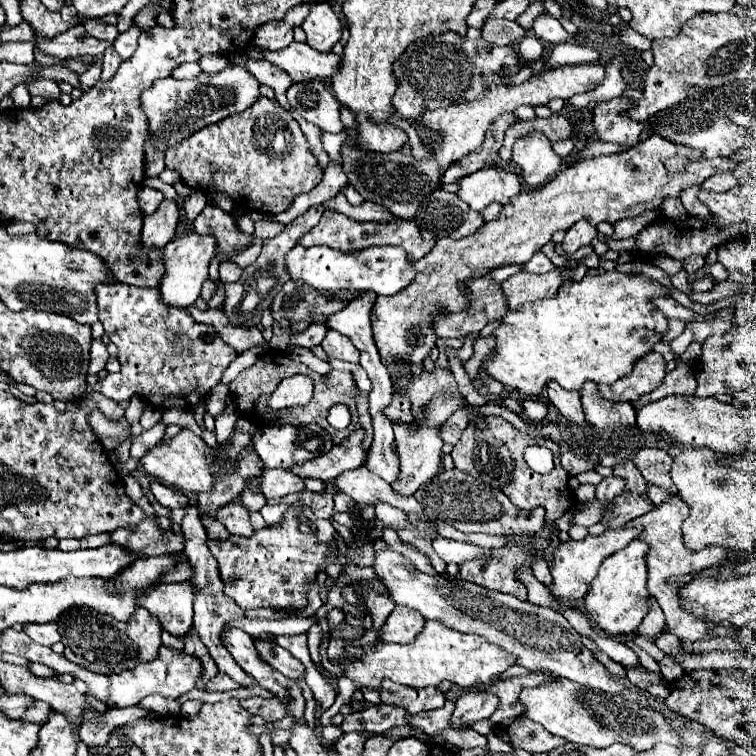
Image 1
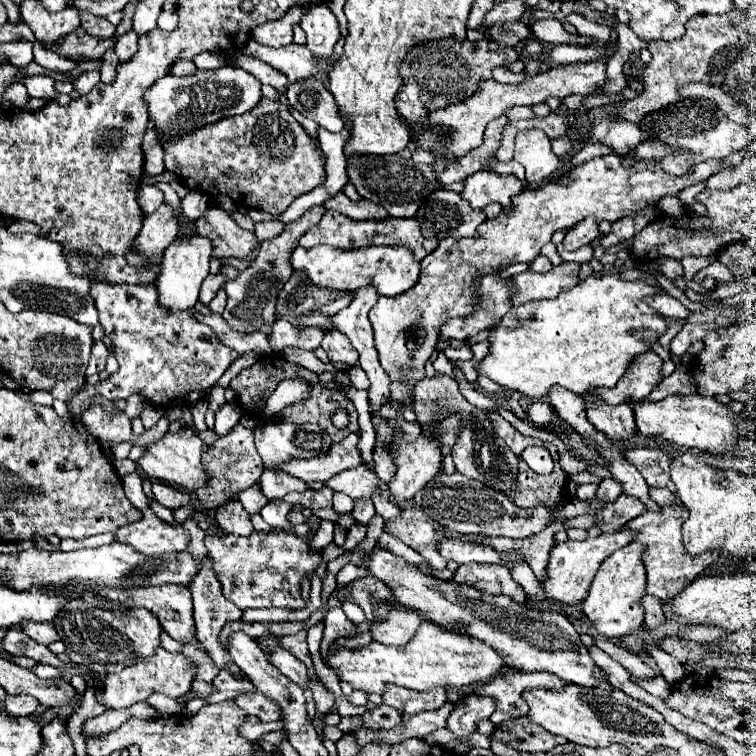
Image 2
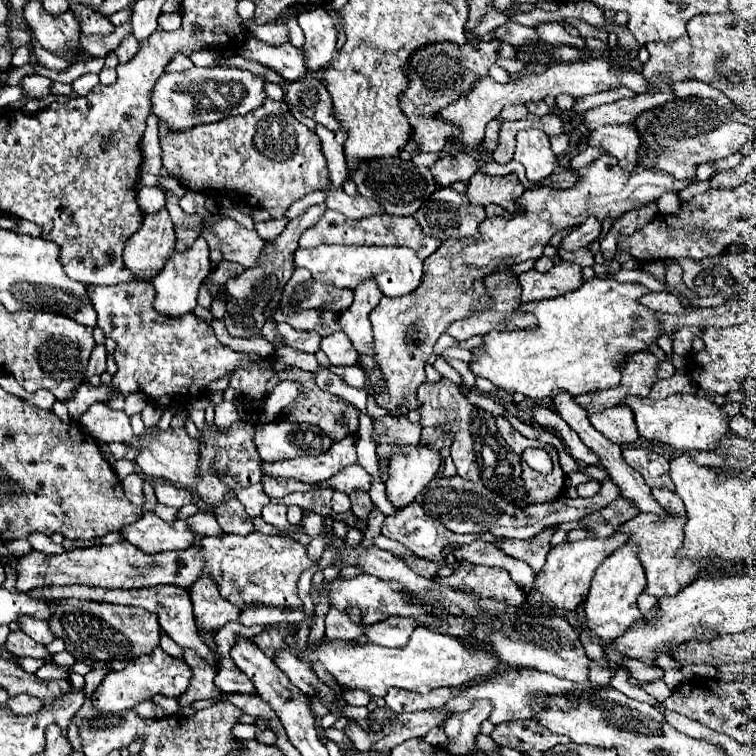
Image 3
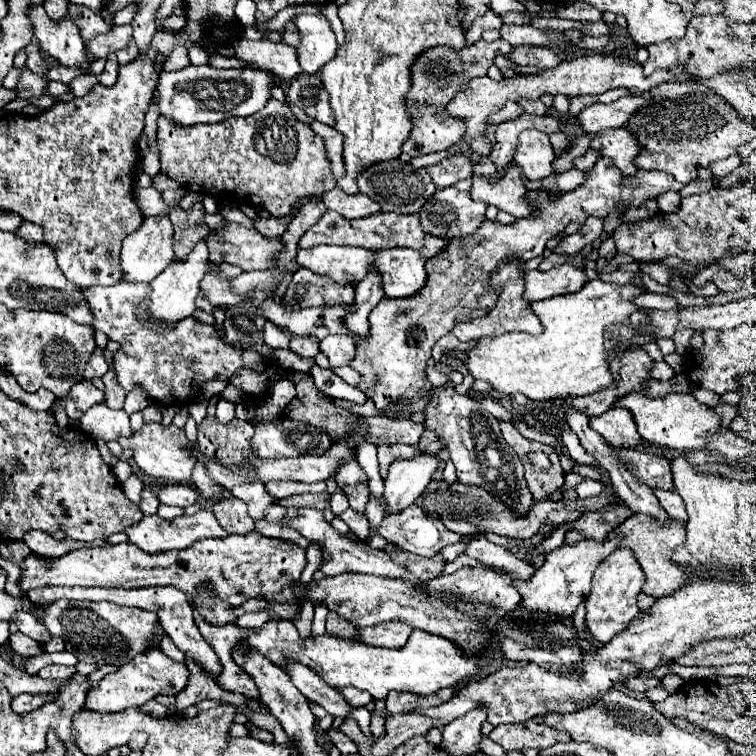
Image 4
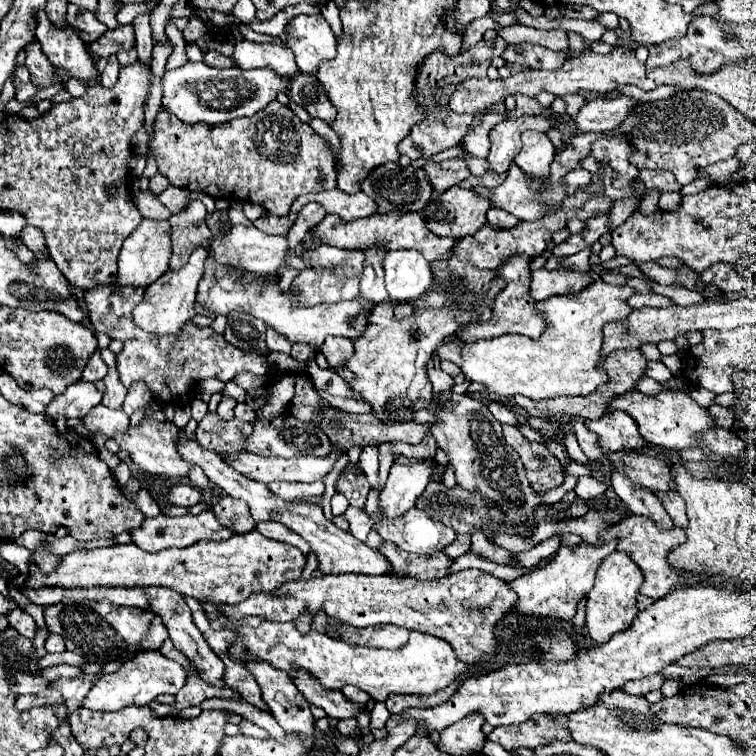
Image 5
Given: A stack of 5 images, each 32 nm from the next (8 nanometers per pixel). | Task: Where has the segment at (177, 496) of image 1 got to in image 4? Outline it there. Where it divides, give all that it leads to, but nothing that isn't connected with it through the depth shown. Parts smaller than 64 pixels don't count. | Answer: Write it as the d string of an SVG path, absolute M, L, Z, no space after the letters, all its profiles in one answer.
M170 484L158 490L158 500L168 506L190 506L198 502L198 490L184 484Z

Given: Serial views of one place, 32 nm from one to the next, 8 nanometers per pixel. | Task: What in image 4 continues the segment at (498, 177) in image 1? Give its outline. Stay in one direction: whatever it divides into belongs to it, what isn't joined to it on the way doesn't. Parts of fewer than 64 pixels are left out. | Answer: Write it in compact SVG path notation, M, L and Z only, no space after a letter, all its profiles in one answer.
M518 168L508 170L508 174L498 184L492 184L492 186L484 176L474 176L474 186L470 194L474 200L494 204L516 218L534 218L538 214L538 210L526 202L528 188Z

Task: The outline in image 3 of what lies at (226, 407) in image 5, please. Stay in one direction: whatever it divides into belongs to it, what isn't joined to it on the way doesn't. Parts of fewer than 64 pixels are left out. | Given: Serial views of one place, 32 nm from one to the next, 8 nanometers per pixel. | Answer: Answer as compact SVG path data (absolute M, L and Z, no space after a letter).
M222 400L220 404L216 404L216 418L214 422L222 428L228 428L232 422L238 420L238 414L236 414L236 404L234 402L226 402Z

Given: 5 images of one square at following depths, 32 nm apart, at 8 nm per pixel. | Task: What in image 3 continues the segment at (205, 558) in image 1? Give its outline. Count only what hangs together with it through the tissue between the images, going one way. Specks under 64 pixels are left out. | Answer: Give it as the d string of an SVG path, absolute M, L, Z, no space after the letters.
M204 576L204 580L198 580L192 586L192 604L198 628L206 630L206 632L200 630L204 642L216 652L212 630L222 628L226 622L236 620L240 616L238 608L234 604L228 604L222 596L218 596L218 588L212 584L212 580L208 580L208 576Z

